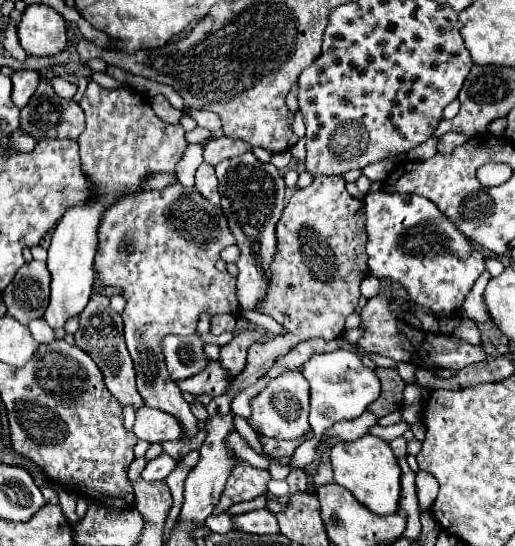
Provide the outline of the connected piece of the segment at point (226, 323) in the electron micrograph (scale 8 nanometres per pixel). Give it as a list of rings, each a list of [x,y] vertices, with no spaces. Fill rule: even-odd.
[[[212,315],[212,323],[210,323],[210,333],[212,335],[234,331],[234,327],[236,327],[236,317],[234,315]]]

